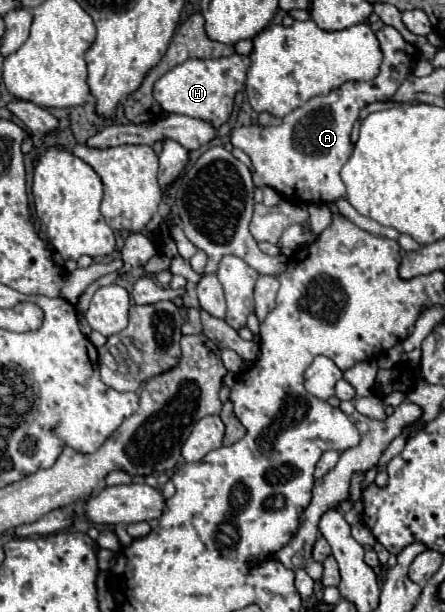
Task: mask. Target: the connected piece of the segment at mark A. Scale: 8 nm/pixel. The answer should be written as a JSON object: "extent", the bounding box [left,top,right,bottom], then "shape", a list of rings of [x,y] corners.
{"extent":[230,26,418,204],"shape":[[[384,26],[382,30],[376,32],[376,36],[378,36],[380,48],[384,52],[384,62],[382,62],[380,74],[374,80],[370,80],[370,82],[346,82],[338,90],[332,90],[328,96],[316,96],[316,98],[308,100],[304,106],[286,114],[282,124],[278,124],[278,126],[252,124],[252,126],[234,128],[230,132],[232,146],[246,152],[252,160],[252,168],[254,168],[252,170],[252,180],[254,180],[256,188],[270,186],[278,194],[282,194],[286,200],[296,202],[296,204],[298,202],[302,202],[302,204],[336,202],[338,198],[346,198],[346,188],[344,188],[344,182],[340,180],[340,168],[344,166],[344,162],[348,160],[348,156],[354,150],[354,144],[350,140],[354,120],[358,118],[360,110],[366,104],[378,102],[378,100],[390,100],[394,96],[394,92],[398,90],[398,86],[404,82],[404,78],[410,74],[410,66],[412,66],[414,56],[418,56],[418,50],[412,44],[408,44],[402,38],[402,34],[392,26]]]}

